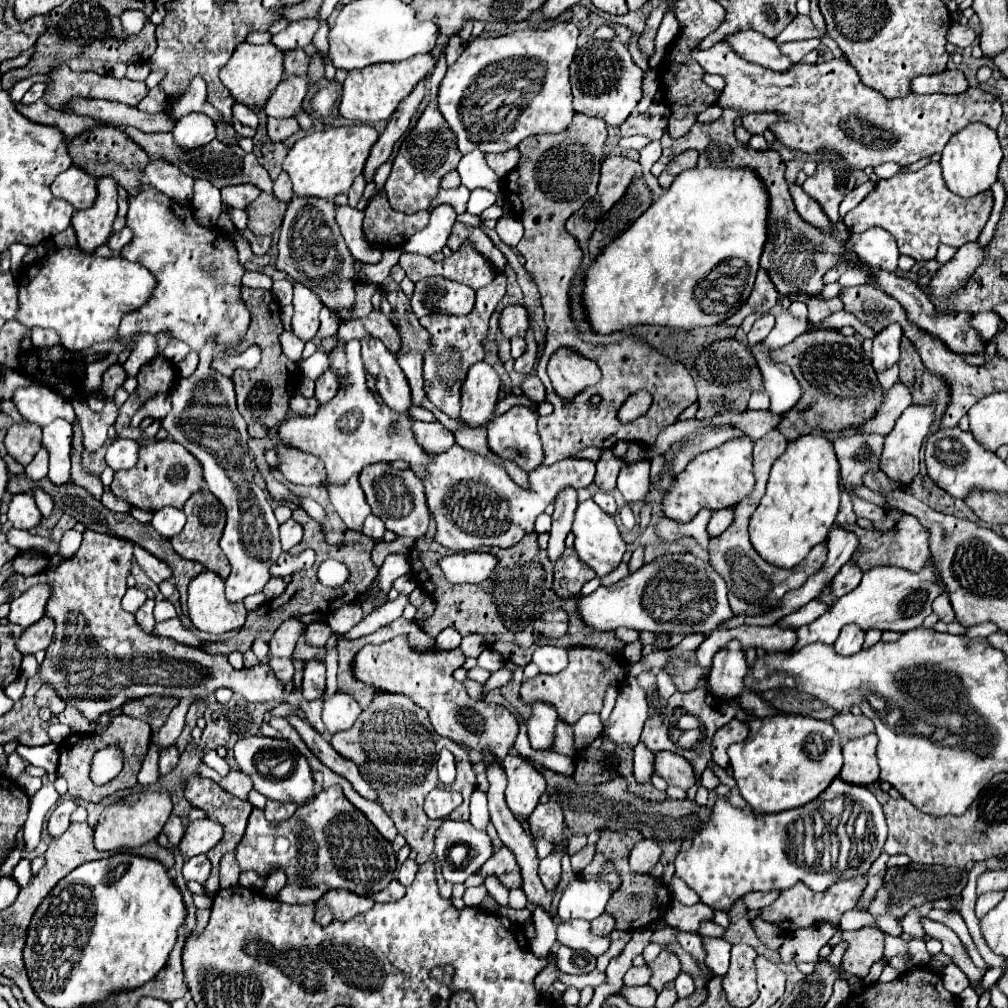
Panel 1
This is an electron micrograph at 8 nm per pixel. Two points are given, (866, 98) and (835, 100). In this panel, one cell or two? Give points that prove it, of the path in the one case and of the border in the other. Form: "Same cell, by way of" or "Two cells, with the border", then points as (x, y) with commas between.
Same cell, by way of (851, 105)

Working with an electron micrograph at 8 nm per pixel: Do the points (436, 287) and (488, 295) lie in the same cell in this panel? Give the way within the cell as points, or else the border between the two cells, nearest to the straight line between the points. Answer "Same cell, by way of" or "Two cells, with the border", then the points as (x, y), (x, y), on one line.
Two cells, with the border (419, 319), (434, 312), (442, 312), (453, 316), (466, 316), (473, 309), (476, 291)

